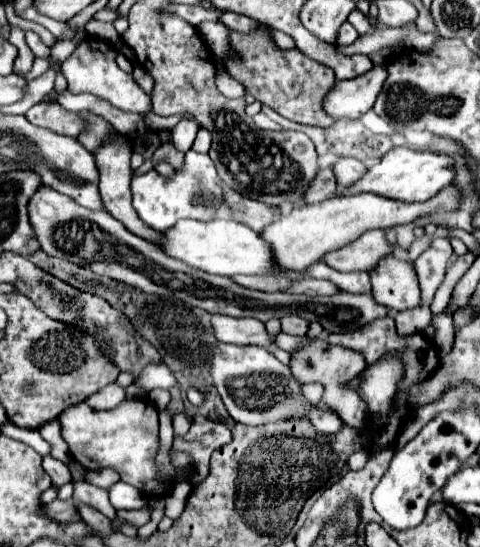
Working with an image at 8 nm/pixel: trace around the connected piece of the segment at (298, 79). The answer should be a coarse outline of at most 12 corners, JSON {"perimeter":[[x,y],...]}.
{"perimeter":[[265,24],[229,30],[231,78],[299,124],[327,128],[333,70],[277,48]]}

